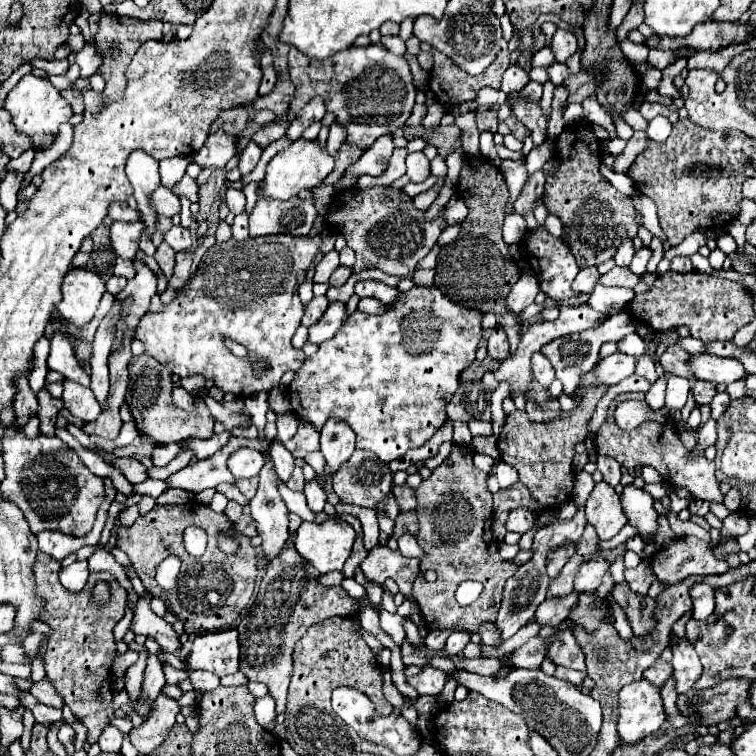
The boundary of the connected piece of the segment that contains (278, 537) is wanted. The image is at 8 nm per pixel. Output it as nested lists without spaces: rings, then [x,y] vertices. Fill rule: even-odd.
[[[271,458],[265,460],[265,466],[259,472],[259,488],[253,500],[249,502],[249,512],[257,520],[259,536],[263,538],[263,552],[267,558],[273,558],[279,554],[279,550],[285,546],[289,532],[287,532],[287,508],[283,498],[279,496],[279,476],[275,472],[275,466]]]

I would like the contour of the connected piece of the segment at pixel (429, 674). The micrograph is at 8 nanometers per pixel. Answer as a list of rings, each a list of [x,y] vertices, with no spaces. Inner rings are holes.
[[[425,666],[421,674],[409,678],[407,682],[409,682],[421,696],[425,696],[425,694],[439,694],[439,692],[443,690],[443,686],[445,686],[447,680],[449,680],[447,672],[443,672],[443,670],[439,670],[439,668],[433,668],[433,666]]]

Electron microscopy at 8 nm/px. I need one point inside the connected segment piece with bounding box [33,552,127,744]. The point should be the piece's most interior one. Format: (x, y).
(78, 654)

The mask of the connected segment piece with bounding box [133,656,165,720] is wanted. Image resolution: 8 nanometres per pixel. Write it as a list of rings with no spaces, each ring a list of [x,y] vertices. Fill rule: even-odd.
[[[149,656],[147,668],[145,668],[145,674],[143,674],[141,698],[133,706],[143,716],[143,720],[147,720],[147,716],[151,714],[151,706],[153,706],[155,698],[161,694],[163,684],[165,684],[165,674],[163,674],[163,666],[161,666],[159,658],[157,656]]]

